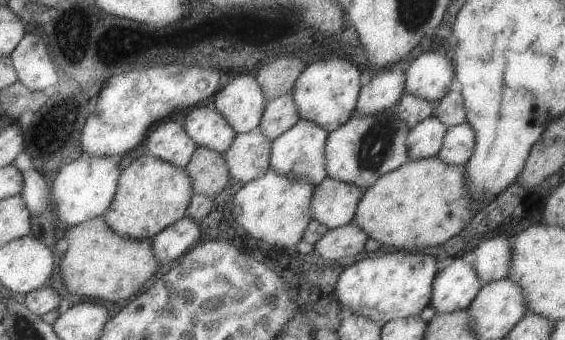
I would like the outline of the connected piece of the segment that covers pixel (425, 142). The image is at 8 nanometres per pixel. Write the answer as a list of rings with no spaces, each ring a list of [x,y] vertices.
[[[434,115],[412,127],[408,134],[410,159],[437,156],[442,149],[447,130],[448,126]]]

